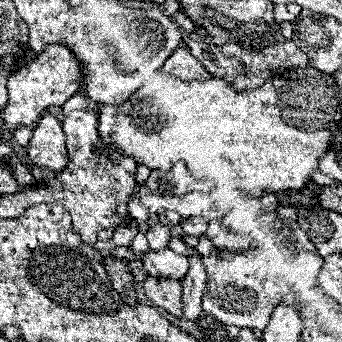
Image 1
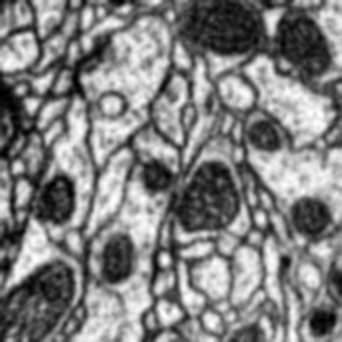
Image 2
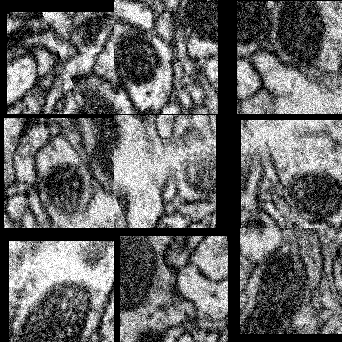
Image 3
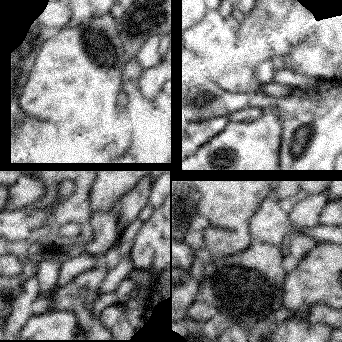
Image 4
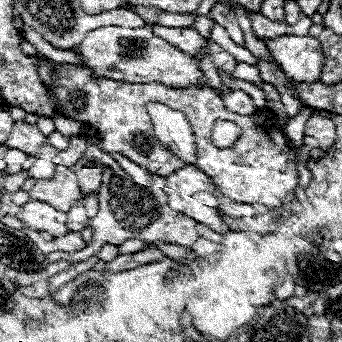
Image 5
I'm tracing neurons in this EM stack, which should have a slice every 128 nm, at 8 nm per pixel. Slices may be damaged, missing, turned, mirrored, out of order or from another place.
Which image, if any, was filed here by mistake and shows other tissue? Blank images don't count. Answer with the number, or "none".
1

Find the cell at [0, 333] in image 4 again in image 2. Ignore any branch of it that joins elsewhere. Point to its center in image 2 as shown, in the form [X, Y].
[87, 17]

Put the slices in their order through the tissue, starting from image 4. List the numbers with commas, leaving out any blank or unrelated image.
4, 5, 2, 3

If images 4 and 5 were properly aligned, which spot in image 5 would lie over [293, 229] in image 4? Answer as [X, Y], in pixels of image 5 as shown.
[232, 222]

